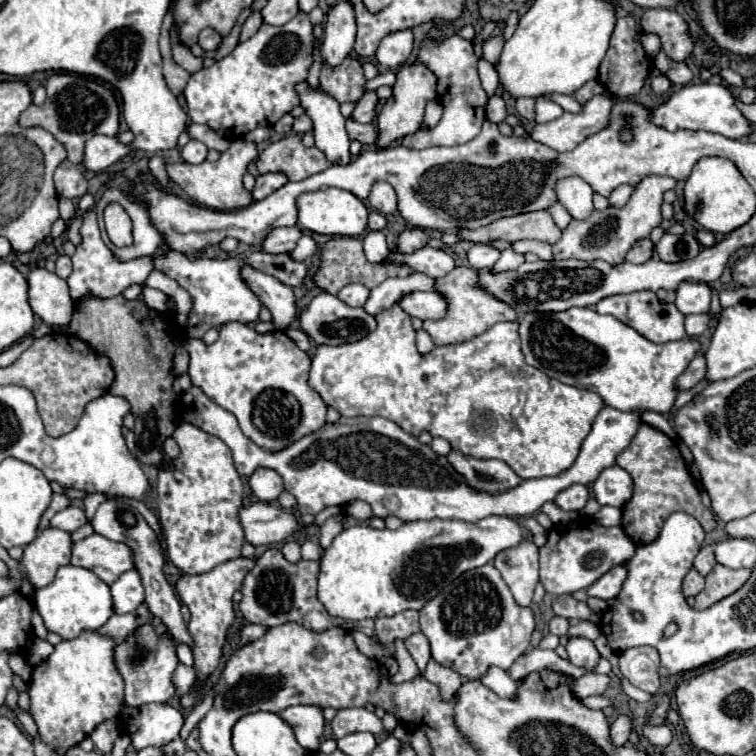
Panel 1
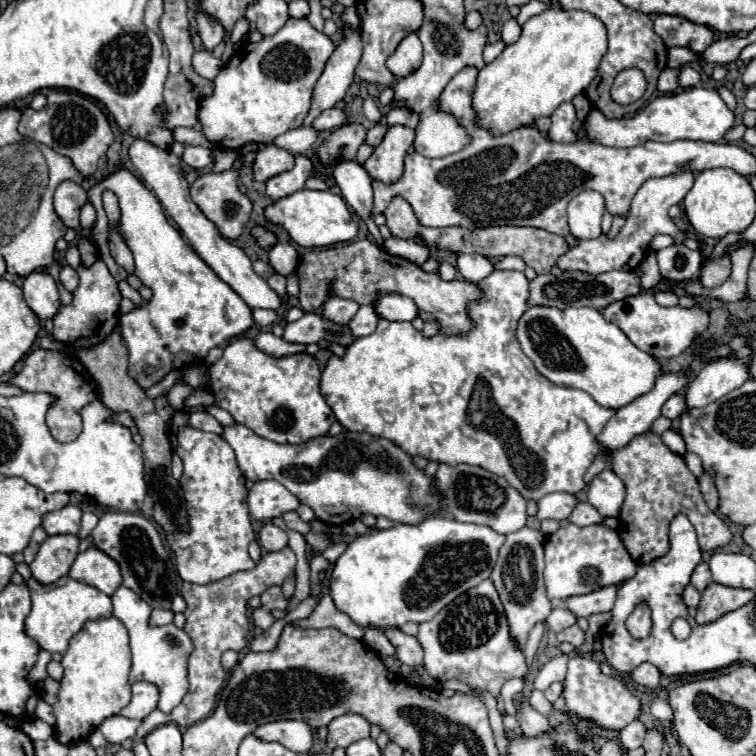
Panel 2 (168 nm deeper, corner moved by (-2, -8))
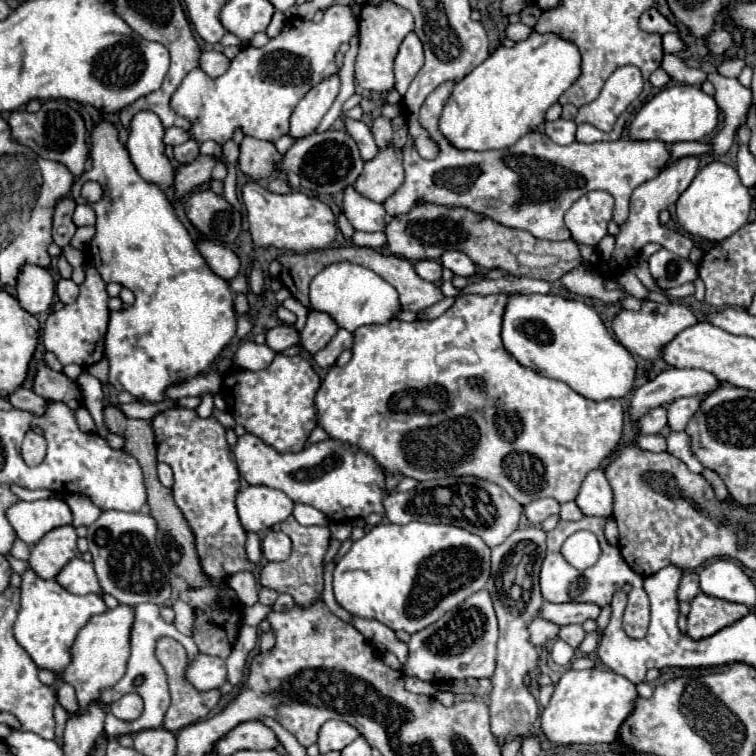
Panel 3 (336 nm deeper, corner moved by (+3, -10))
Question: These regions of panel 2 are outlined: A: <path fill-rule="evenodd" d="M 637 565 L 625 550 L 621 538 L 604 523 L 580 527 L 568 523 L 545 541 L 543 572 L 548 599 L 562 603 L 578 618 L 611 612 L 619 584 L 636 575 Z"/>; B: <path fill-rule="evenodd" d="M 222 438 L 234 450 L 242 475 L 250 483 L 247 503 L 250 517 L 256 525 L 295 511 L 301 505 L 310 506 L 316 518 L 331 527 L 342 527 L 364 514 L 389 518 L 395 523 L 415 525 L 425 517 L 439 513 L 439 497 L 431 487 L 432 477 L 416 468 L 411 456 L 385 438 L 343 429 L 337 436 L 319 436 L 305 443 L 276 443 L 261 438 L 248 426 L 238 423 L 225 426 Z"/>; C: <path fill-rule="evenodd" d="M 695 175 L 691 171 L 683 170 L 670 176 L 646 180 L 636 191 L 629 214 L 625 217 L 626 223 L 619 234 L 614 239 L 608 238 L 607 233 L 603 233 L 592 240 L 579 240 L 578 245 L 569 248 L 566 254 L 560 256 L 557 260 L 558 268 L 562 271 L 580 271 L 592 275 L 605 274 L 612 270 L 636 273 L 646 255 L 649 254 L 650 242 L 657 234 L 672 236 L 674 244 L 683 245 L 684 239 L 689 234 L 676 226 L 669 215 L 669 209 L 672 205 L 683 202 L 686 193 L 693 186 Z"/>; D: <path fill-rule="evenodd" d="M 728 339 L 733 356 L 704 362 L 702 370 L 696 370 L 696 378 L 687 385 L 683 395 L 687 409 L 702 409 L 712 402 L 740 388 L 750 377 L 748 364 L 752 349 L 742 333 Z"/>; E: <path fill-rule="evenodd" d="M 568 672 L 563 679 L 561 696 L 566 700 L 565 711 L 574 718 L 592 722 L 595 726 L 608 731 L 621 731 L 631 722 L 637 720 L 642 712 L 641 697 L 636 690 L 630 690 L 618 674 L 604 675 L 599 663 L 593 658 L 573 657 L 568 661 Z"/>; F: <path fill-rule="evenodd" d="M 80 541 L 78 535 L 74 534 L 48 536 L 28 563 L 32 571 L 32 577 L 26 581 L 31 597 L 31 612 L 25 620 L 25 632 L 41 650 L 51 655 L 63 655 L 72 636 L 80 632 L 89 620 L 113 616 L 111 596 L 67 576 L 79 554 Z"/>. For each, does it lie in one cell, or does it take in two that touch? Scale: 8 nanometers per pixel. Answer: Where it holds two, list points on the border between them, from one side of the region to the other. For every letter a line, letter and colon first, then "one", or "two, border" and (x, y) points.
A: two, border (616, 587), (614, 585), (605, 585), (588, 593), (571, 595), (560, 602)
B: two, border (250, 484), (259, 480), (278, 481), (299, 501), (300, 505)
C: one
D: one
E: one
F: two, border (66, 575), (50, 583), (42, 583), (32, 577)

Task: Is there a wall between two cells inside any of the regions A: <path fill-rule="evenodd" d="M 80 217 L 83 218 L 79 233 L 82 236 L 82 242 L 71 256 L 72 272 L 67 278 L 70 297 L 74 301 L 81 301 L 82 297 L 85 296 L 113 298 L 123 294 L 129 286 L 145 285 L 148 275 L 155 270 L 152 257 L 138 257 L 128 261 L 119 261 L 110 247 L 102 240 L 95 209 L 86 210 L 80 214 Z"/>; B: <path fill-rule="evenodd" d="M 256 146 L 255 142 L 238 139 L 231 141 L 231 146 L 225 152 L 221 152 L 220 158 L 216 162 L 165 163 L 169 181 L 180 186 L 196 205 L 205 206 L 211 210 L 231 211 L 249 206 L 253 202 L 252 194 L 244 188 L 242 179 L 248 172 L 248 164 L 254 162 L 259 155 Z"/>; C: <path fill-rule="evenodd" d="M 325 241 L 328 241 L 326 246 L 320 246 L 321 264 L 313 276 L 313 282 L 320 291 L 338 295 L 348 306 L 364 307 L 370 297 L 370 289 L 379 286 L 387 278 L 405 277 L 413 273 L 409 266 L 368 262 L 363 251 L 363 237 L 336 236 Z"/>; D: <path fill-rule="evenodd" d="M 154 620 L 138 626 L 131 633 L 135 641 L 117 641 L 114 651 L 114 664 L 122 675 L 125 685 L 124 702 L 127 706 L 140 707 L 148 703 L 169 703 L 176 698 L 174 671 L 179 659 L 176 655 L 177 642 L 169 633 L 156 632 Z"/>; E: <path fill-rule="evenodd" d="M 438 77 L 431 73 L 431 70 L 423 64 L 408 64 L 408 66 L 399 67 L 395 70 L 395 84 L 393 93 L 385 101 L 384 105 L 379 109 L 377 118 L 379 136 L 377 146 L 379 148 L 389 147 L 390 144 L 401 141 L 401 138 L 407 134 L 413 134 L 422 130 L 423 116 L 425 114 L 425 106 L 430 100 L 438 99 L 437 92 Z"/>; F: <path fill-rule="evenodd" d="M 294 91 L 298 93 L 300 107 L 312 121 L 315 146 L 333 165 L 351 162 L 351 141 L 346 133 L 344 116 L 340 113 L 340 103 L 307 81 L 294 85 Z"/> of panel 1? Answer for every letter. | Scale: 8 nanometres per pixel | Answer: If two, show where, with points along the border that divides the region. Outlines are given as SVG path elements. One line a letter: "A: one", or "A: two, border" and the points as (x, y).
A: one
B: one
C: two, border (369, 289), (363, 283), (353, 282), (348, 283), (338, 294)
D: one
E: one
F: one

